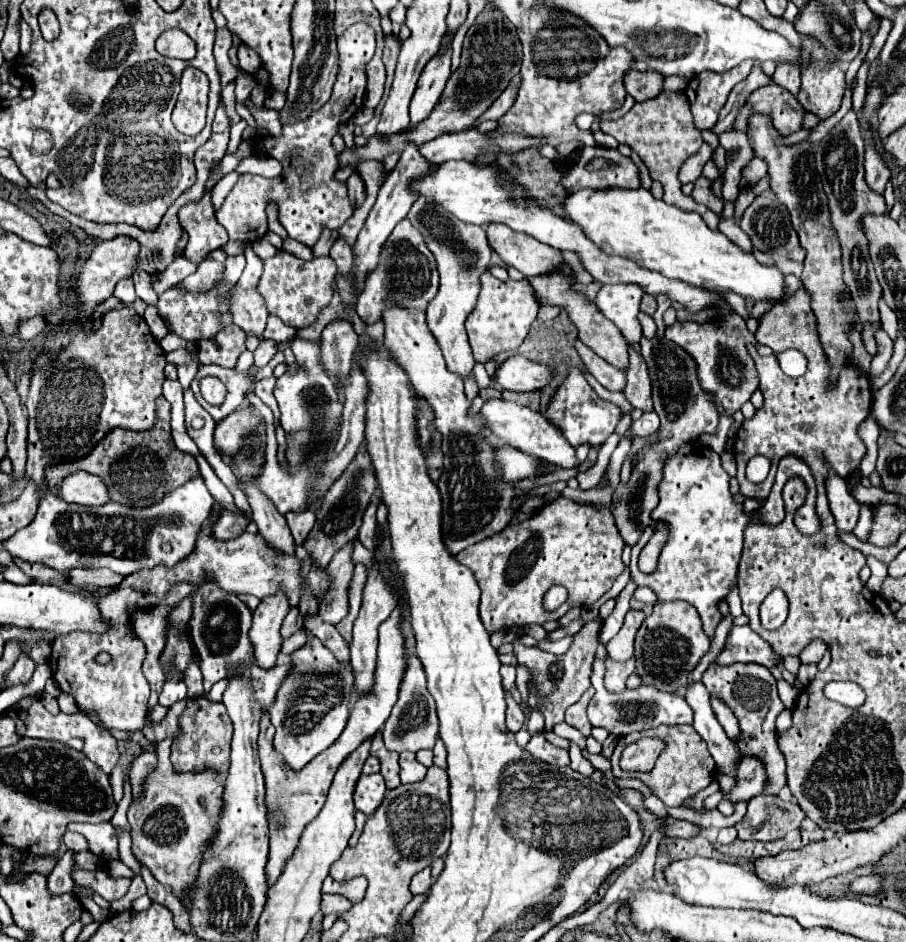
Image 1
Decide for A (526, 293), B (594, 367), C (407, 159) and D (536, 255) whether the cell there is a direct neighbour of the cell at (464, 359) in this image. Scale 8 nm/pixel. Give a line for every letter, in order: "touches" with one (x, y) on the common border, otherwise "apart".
A: touches (469, 314)
B: apart
C: touches (410, 206)
D: touches (487, 238)

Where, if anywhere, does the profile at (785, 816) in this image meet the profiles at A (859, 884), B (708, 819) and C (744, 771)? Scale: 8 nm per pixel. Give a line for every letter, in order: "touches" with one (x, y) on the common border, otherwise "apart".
A: apart
B: touches (743, 816)
C: touches (755, 795)

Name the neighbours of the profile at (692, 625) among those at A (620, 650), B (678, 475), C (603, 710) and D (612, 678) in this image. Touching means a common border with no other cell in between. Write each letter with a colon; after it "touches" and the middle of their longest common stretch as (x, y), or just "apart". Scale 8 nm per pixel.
A: touches (636, 633)
B: touches (695, 609)
C: touches (662, 689)
D: touches (634, 664)

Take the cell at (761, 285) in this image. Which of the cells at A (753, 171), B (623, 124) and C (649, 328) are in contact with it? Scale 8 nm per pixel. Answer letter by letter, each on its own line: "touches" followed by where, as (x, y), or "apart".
A: apart
B: touches (690, 211)
C: apart

